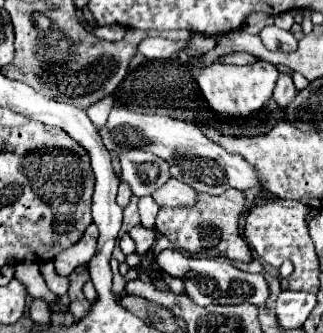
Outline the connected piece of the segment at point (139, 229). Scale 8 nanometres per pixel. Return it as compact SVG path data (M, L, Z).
M145 225L133 227L133 229L129 231L129 235L131 235L131 239L133 239L135 245L137 245L137 253L147 253L147 251L151 249L155 237L157 237L157 235L155 235L155 229L153 229L153 227L145 227Z

